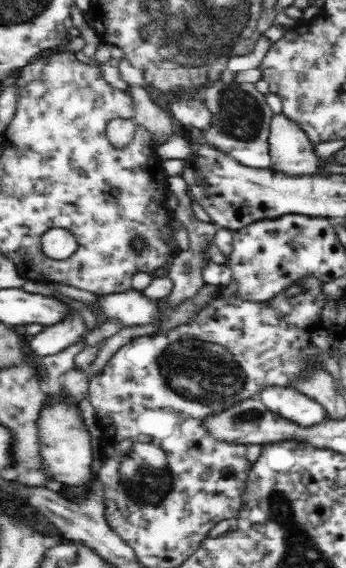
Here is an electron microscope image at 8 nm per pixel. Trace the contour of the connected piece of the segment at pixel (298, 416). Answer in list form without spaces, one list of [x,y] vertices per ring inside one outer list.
[[[266,387],[257,395],[267,410],[278,414],[300,427],[310,427],[327,420],[328,411],[324,404],[317,403],[308,395],[293,387]]]

